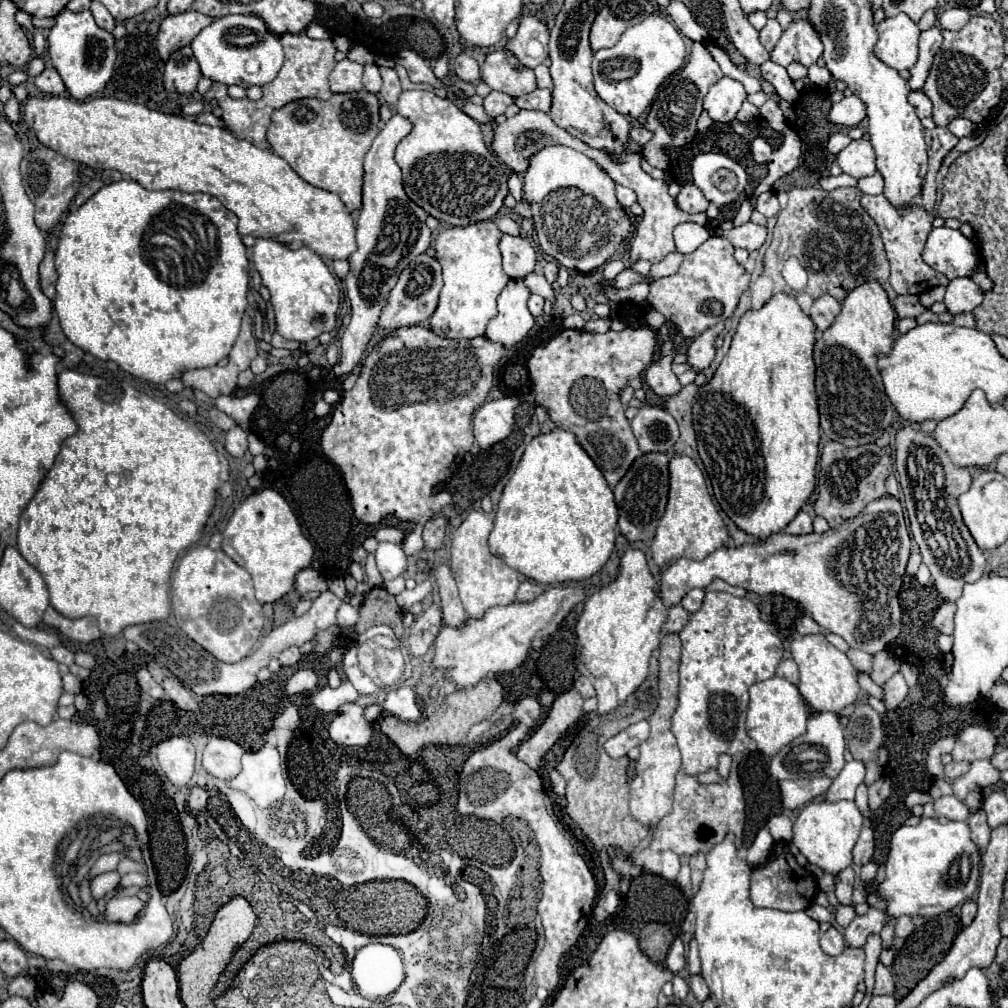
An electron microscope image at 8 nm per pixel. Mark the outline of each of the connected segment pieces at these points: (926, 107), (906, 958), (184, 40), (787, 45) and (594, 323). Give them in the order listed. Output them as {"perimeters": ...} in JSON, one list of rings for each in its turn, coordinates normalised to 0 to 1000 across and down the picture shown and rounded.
{"perimeters":[[[[905,89],[901,93],[901,101],[909,107],[911,117],[919,117],[919,115],[925,113],[925,101],[923,101],[923,97],[915,89]]],[[[938,905],[938,907],[933,907],[929,911],[923,911],[919,913],[913,921],[909,921],[897,935],[897,938],[891,942],[889,950],[887,950],[887,956],[885,956],[885,962],[887,962],[887,972],[889,972],[889,992],[895,992],[931,954],[935,954],[935,950],[938,948],[938,944],[942,942],[948,927],[952,925],[954,917],[952,917],[952,911],[946,907],[946,905]]],[[[185,10],[175,16],[165,16],[157,30],[157,46],[155,48],[157,48],[159,58],[167,60],[167,54],[187,46],[192,40],[192,36],[210,22],[212,22],[210,16],[198,14],[194,10]]],[[[800,18],[788,20],[786,26],[776,34],[768,50],[764,52],[764,60],[774,65],[784,65],[786,62],[794,62],[798,65],[806,65],[815,56],[815,44],[810,36],[806,24]]],[[[605,315],[583,317],[583,319],[579,321],[579,327],[583,327],[583,329],[603,329],[603,327],[605,327]]]]}

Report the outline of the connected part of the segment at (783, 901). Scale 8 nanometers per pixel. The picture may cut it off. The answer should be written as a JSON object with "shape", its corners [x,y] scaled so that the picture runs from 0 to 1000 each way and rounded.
{"shape":[[[770,835],[768,839],[768,849],[746,863],[746,875],[744,875],[744,893],[754,899],[754,901],[770,901],[778,905],[790,905],[790,903],[800,903],[808,889],[812,885],[812,877],[808,869],[790,857],[788,849],[782,843],[780,835]]]}

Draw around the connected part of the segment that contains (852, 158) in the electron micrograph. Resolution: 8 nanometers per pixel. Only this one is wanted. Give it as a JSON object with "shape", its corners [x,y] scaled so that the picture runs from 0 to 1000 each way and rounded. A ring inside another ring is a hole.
{"shape":[[[845,139],[833,153],[831,163],[835,171],[843,173],[845,177],[857,177],[865,175],[869,171],[869,151],[863,143],[863,139]]]}

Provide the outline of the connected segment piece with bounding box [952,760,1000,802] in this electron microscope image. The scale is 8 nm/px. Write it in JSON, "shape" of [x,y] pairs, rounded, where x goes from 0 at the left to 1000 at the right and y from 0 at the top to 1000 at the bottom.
{"shape":[[[968,754],[962,760],[962,766],[944,778],[946,790],[956,796],[958,788],[964,784],[974,784],[992,774],[992,764],[988,764],[982,754]]]}

